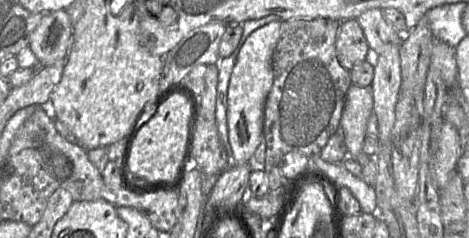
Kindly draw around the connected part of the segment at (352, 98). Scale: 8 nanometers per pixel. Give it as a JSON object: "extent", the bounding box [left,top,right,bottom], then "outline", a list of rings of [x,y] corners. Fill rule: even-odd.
{"extent":[340,85,374,159],"outline":[[[351,85],[346,94],[340,122],[348,157],[356,159],[363,152],[368,120],[373,113],[374,105],[370,88]]]}

